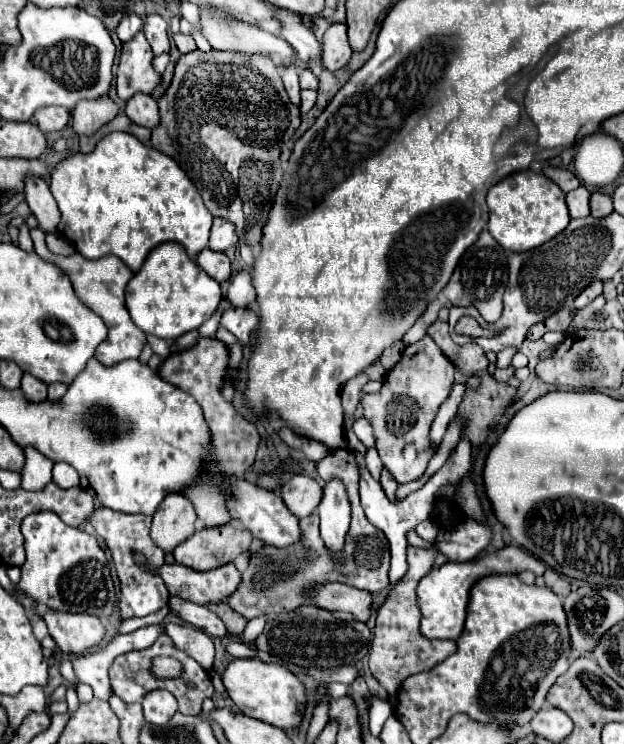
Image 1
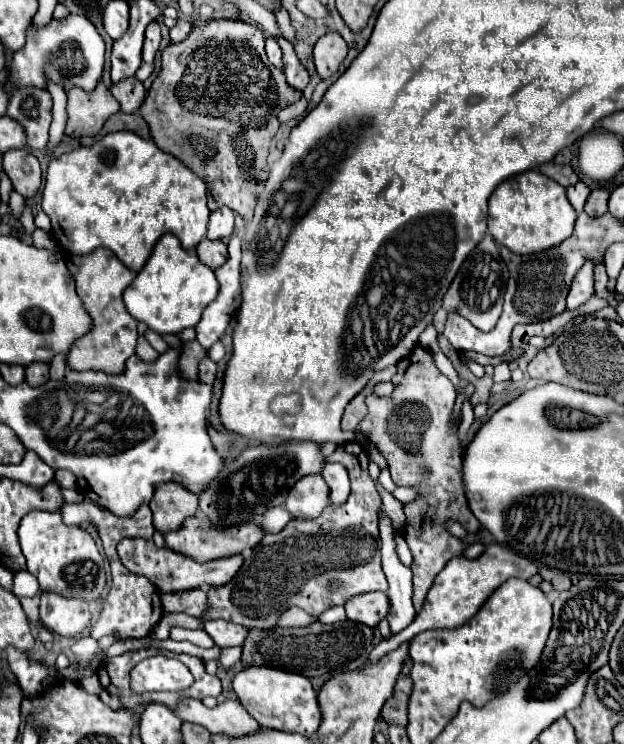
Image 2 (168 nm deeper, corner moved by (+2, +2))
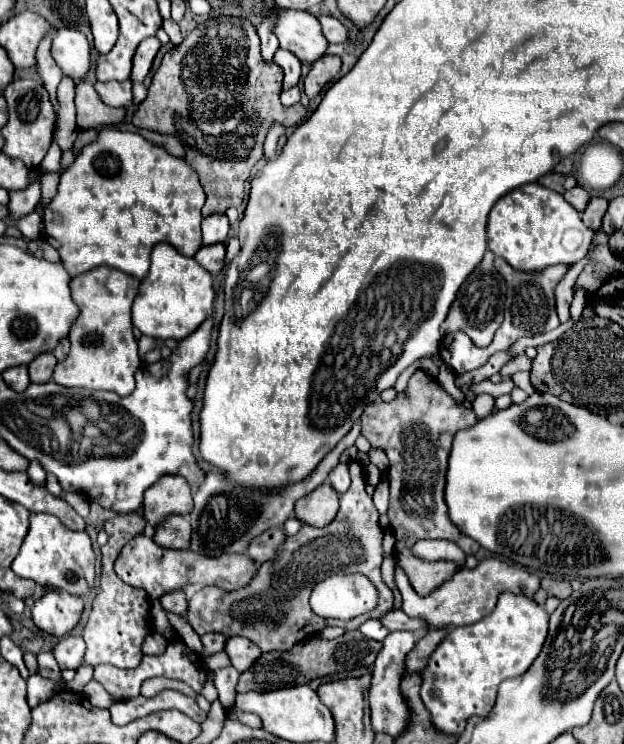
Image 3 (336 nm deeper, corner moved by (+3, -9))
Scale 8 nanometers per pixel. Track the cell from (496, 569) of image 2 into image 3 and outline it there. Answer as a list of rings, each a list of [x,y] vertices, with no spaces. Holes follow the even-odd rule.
[[[484,559],[478,563],[476,569],[460,569],[450,581],[434,589],[428,597],[420,597],[401,567],[395,567],[395,583],[402,593],[402,611],[408,617],[422,617],[432,627],[458,627],[458,625],[472,625],[486,615],[490,615],[496,607],[498,595],[504,591],[514,591],[514,595],[532,597],[540,589],[540,579],[524,569],[512,569],[498,559]]]

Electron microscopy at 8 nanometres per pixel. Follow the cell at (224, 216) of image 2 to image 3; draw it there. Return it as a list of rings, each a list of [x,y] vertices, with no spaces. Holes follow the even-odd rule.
[[[214,213],[210,217],[204,217],[204,221],[202,221],[204,243],[206,245],[210,245],[210,243],[224,243],[228,239],[228,229],[230,229],[230,223],[228,223],[226,215]]]

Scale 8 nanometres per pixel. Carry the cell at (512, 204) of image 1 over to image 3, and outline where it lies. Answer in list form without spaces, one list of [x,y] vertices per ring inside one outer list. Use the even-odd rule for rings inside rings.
[[[540,183],[522,185],[498,199],[487,222],[488,249],[494,255],[504,257],[508,265],[518,271],[540,271],[558,263],[574,265],[584,259],[595,235],[595,231],[584,227],[580,213],[574,211],[560,193],[546,189]]]

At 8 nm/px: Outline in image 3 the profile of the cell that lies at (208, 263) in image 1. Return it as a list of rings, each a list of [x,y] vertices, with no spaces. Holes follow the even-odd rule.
[[[214,243],[214,245],[202,245],[200,251],[194,255],[198,263],[212,275],[218,275],[224,269],[224,255],[226,255],[226,245],[224,243]]]

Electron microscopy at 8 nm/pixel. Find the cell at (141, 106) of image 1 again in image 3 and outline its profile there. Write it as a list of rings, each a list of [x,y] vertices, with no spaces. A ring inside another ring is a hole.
[[[126,79],[122,83],[96,81],[94,87],[96,87],[98,95],[102,97],[102,101],[110,107],[130,107],[132,105],[132,81],[130,79]]]

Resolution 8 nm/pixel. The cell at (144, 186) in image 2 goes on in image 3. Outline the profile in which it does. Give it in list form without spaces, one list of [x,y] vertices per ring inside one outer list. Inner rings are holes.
[[[104,127],[96,141],[86,145],[74,163],[62,173],[58,195],[44,209],[44,237],[60,253],[64,269],[74,277],[94,267],[112,267],[144,279],[150,267],[150,251],[156,243],[172,243],[182,255],[194,257],[202,245],[200,221],[204,189],[198,173],[186,159],[172,157],[164,147],[146,141],[138,133]]]

